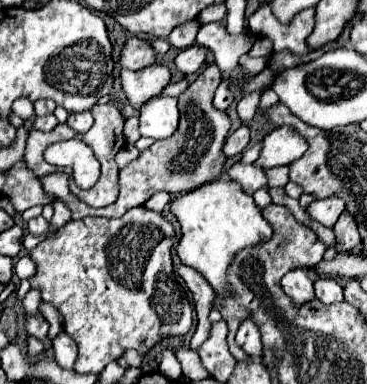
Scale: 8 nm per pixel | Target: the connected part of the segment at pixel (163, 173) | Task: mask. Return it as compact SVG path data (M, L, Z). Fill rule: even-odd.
M211 63L203 69L203 73L199 73L199 77L187 87L187 91L179 95L179 109L181 109L179 129L169 139L155 141L147 151L141 153L139 159L135 159L125 169L121 169L119 197L115 203L111 203L107 207L99 207L99 209L87 207L77 195L73 195L69 191L69 175L67 173L49 173L49 175L39 177L43 191L49 191L49 195L59 197L71 211L73 219L83 219L87 215L101 215L101 217L113 219L113 217L125 215L133 207L143 205L157 191L169 191L169 193L191 191L203 183L217 179L221 175L223 163L225 163L225 155L221 151L223 141L231 127L225 111L217 111L211 103L219 83L221 83L219 67L215 63Z

